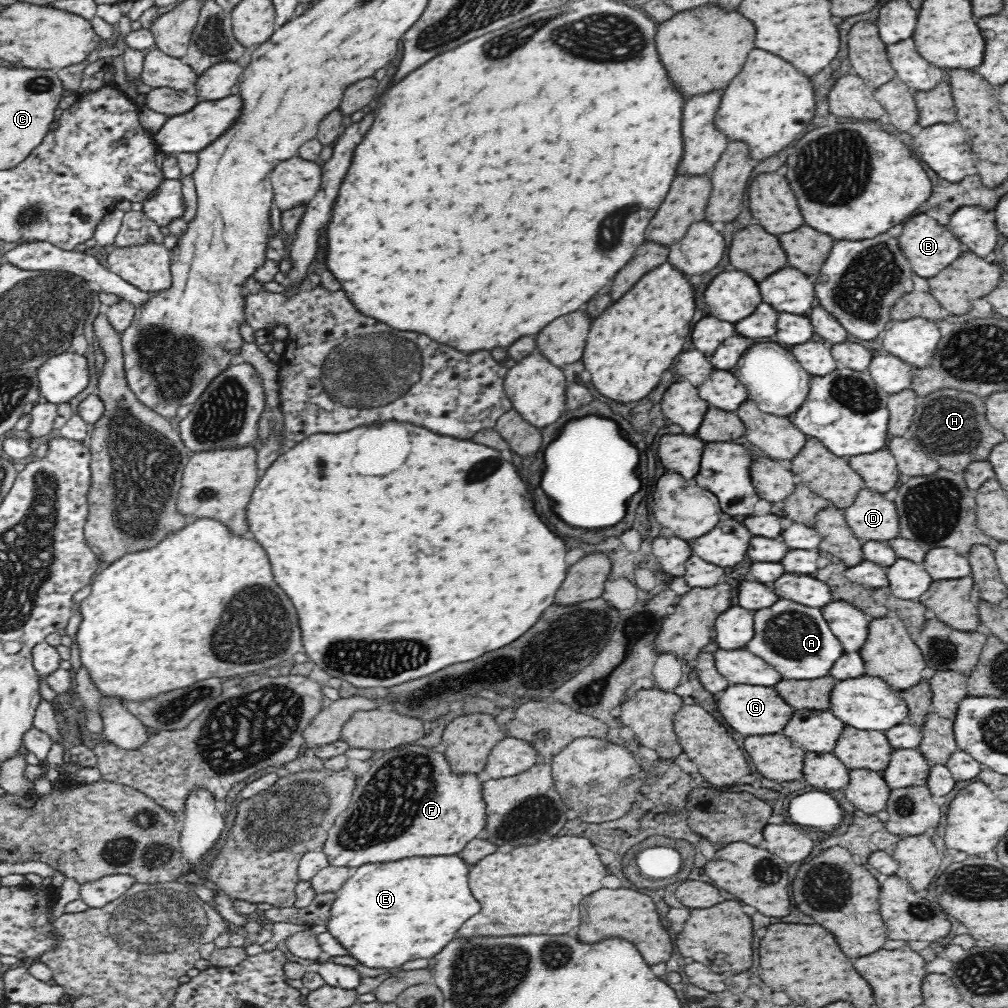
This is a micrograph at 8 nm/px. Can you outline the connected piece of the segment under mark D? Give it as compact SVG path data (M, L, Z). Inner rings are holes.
M860 490L852 506L844 510L844 516L862 542L892 540L900 532L894 501L888 502L882 494L872 490Z

